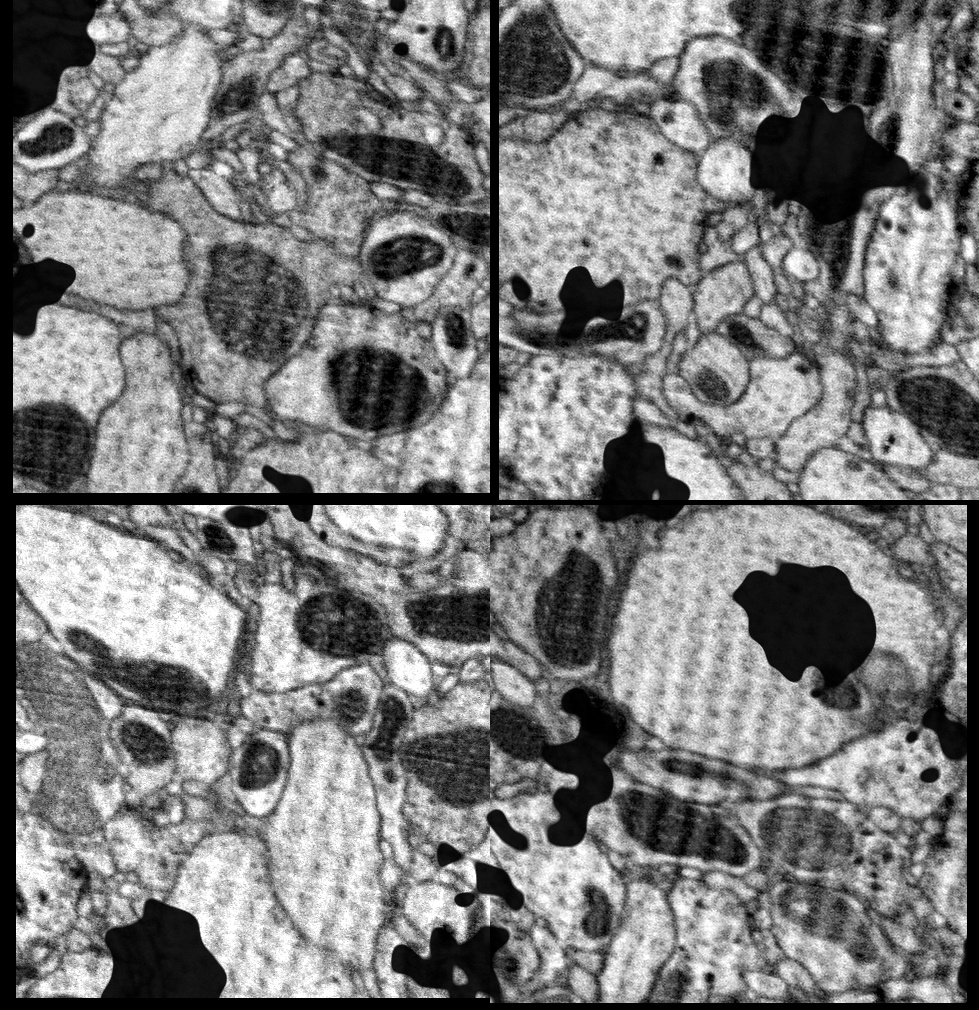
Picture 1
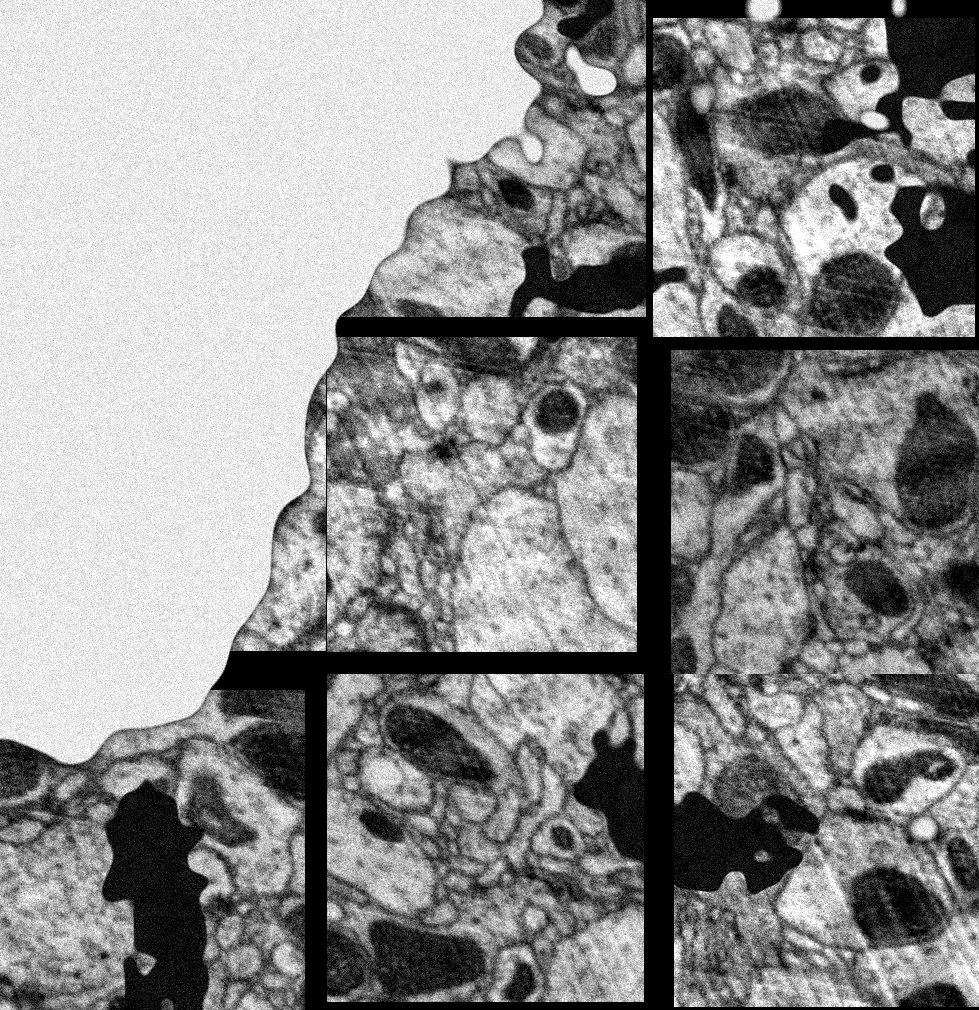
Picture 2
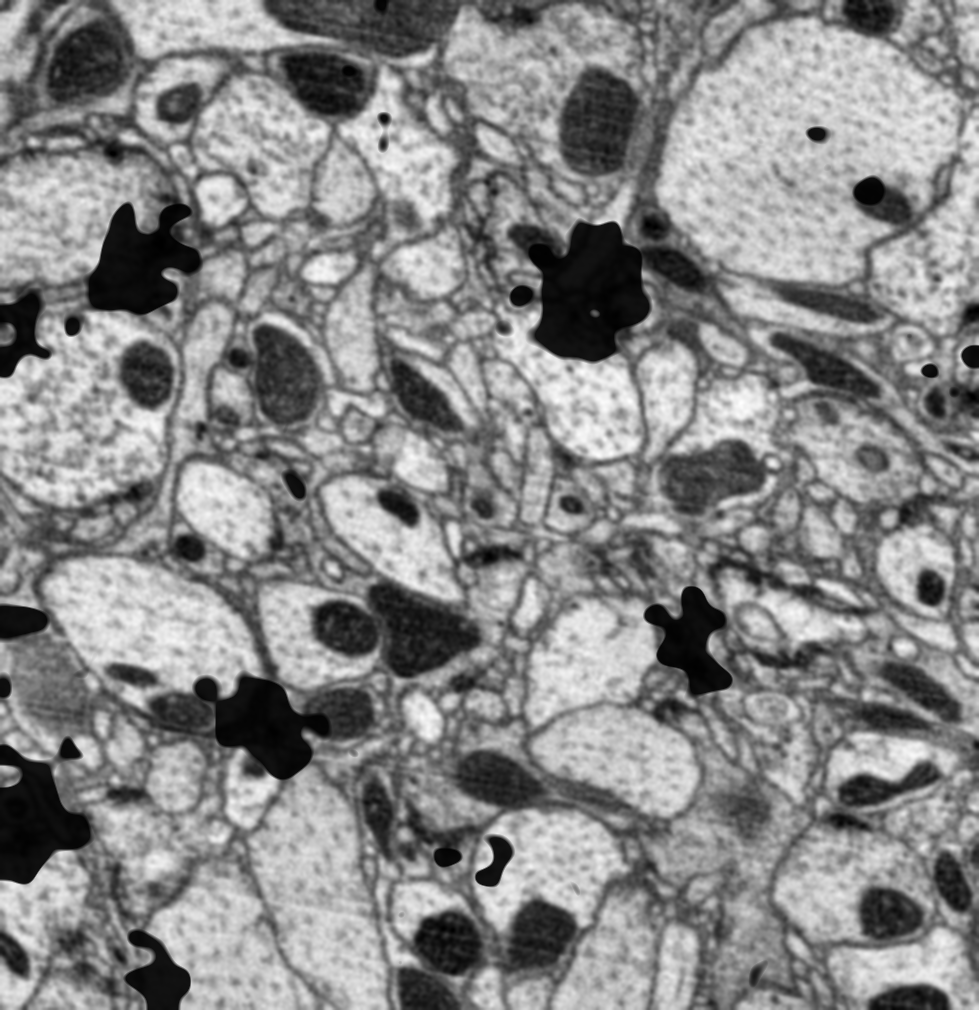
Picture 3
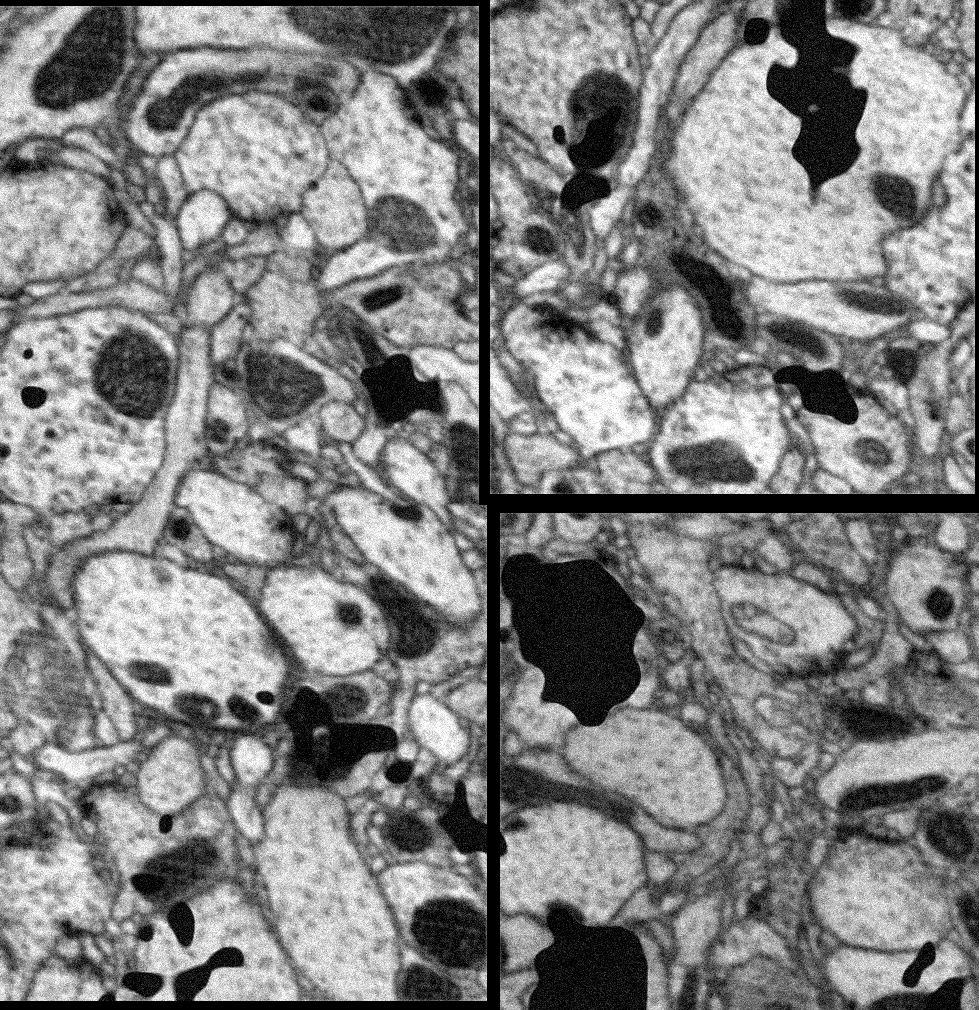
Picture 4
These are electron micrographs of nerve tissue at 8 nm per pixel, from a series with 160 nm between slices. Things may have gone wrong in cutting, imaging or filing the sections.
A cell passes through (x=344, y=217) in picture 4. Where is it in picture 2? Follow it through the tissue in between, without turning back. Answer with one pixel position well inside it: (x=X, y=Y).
(x=685, y=509)

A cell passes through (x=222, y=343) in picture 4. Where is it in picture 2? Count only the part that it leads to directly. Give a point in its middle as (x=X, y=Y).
(x=246, y=961)

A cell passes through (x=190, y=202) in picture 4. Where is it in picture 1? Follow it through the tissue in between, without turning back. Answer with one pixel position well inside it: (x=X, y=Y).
(x=728, y=170)

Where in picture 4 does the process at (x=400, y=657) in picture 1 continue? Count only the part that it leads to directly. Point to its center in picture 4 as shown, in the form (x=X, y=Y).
(x=431, y=722)

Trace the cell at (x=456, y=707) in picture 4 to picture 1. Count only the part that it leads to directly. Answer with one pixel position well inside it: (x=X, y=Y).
(x=30, y=185)

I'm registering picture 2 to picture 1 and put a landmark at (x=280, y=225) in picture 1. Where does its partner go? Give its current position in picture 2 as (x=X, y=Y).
(x=778, y=740)

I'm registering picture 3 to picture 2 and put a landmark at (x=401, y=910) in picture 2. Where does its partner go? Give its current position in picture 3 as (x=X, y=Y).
(x=410, y=581)

